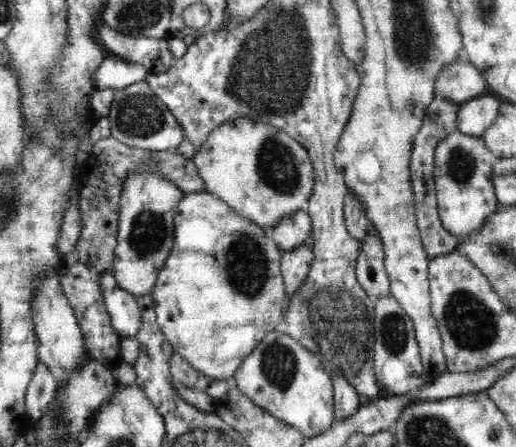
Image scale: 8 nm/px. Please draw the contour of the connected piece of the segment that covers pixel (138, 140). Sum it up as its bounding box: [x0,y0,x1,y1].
[107,80,185,151]

